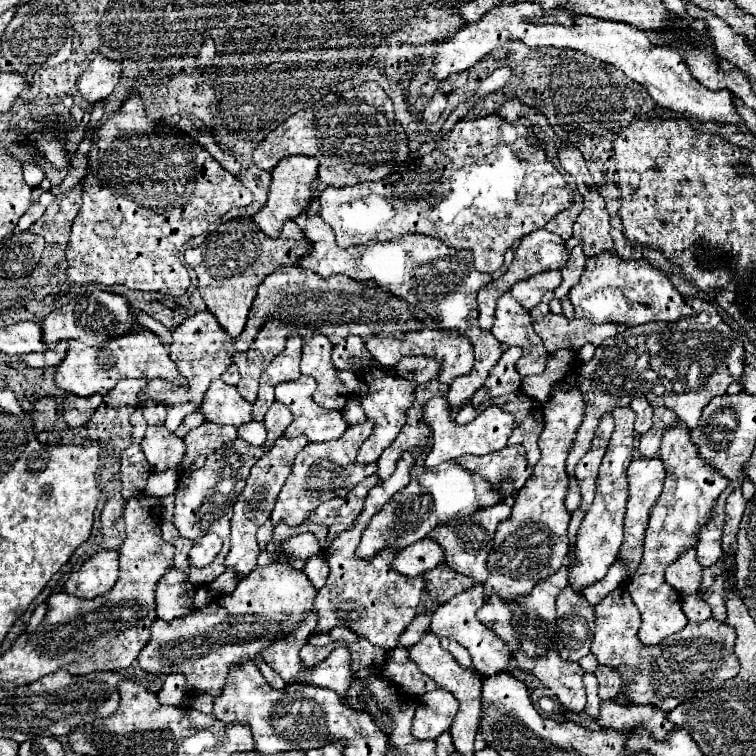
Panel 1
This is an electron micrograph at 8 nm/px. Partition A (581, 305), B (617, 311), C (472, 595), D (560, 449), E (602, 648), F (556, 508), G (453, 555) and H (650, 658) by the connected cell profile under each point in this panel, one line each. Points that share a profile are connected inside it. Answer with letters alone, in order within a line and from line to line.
A B
C
D F
E H
G

